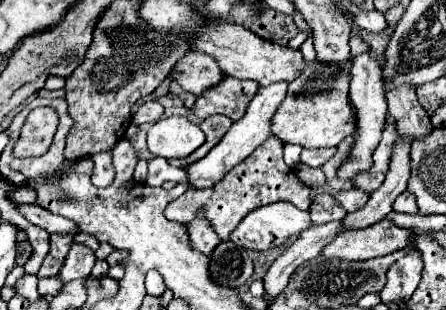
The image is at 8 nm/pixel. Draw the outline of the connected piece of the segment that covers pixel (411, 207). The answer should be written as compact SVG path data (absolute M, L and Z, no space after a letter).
M406 190L406 192L402 192L402 194L394 200L392 210L394 210L394 212L402 212L402 214L418 214L416 196L412 196L408 190Z

